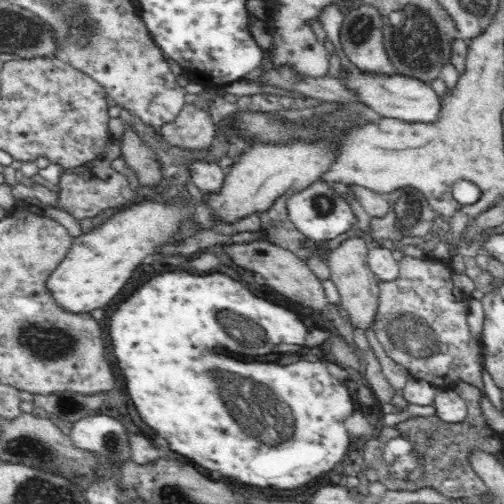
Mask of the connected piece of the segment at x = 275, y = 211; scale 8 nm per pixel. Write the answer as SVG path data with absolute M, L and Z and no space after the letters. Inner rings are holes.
M284 194L278 198L278 204L272 206L272 212L260 211L258 213L262 225L261 230L270 235L268 241L276 246L294 252L303 261L309 254L319 254L326 261L328 252L314 252L312 249L307 249L302 246L302 240L306 242L309 240L302 238L301 233L292 224L285 208L285 202L286 195Z

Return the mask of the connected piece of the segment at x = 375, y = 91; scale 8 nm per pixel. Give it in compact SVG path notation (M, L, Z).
M356 66L341 67L337 79L348 90L354 90L359 102L366 104L384 118L397 118L401 121L432 124L439 118L441 97L427 82L400 74L370 73Z

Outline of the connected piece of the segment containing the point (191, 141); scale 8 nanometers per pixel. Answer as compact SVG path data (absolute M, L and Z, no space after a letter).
M194 104L184 105L178 118L162 125L158 132L168 144L190 149L208 148L217 136L211 111Z

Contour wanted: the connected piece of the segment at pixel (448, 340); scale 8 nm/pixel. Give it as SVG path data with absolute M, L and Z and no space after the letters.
M405 256L399 262L399 276L379 282L379 306L373 330L386 354L405 366L408 375L432 386L452 389L456 382L468 382L484 392L484 366L476 334L468 325L466 295L453 280L449 264L432 259Z

